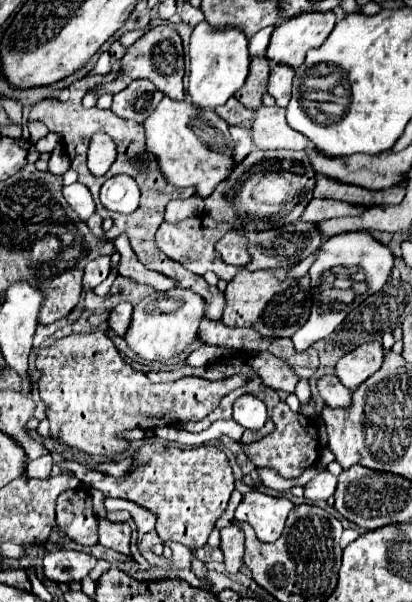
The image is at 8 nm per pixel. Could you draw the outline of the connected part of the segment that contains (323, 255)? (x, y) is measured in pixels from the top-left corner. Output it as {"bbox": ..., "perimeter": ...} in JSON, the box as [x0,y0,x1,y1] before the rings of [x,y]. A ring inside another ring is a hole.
{"bbox":[292,232,394,352],"perimeter":[[[346,232],[346,234],[336,234],[328,238],[320,248],[314,264],[310,266],[310,290],[312,290],[312,310],[308,322],[292,336],[294,350],[302,352],[310,348],[314,342],[326,338],[332,334],[342,320],[354,310],[354,302],[362,302],[364,298],[372,296],[378,292],[394,266],[394,256],[392,252],[380,244],[378,240],[372,238],[370,232]],[[350,290],[354,294],[352,302],[344,302],[344,294]]]}

